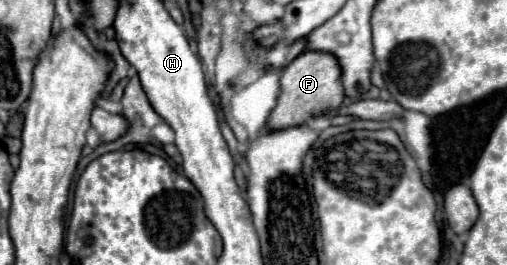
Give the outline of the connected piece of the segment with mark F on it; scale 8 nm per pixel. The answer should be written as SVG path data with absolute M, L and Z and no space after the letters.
M306 51L300 57L296 57L282 73L280 87L282 95L278 99L278 105L274 107L268 129L282 129L292 125L306 123L308 117L318 115L318 111L326 111L326 107L340 107L344 103L344 85L342 85L342 67L338 59L330 53L322 51Z

